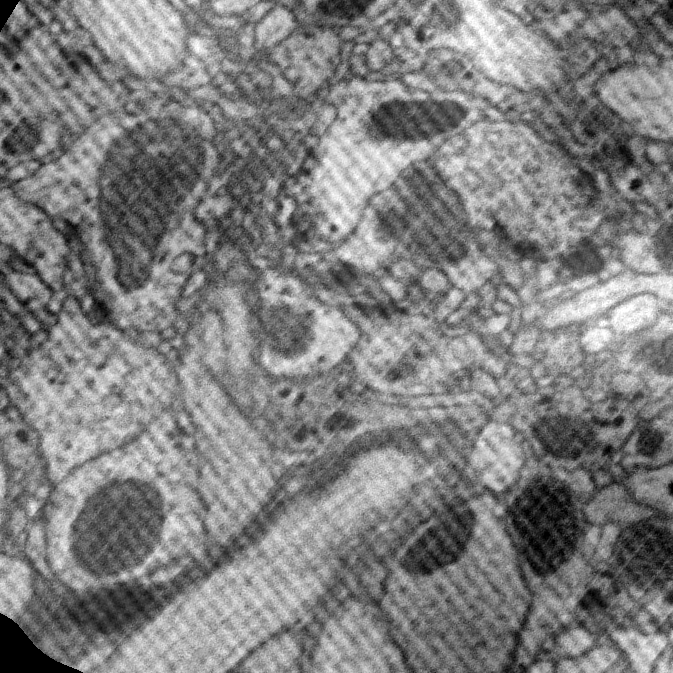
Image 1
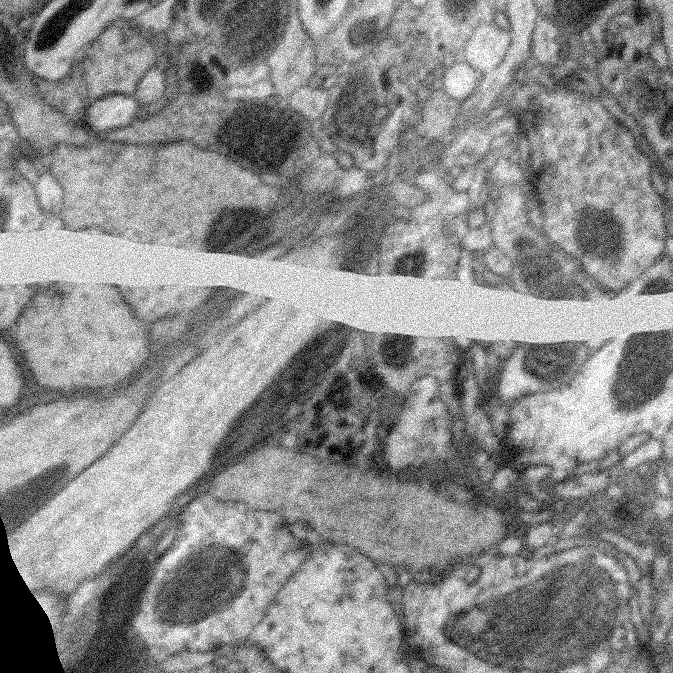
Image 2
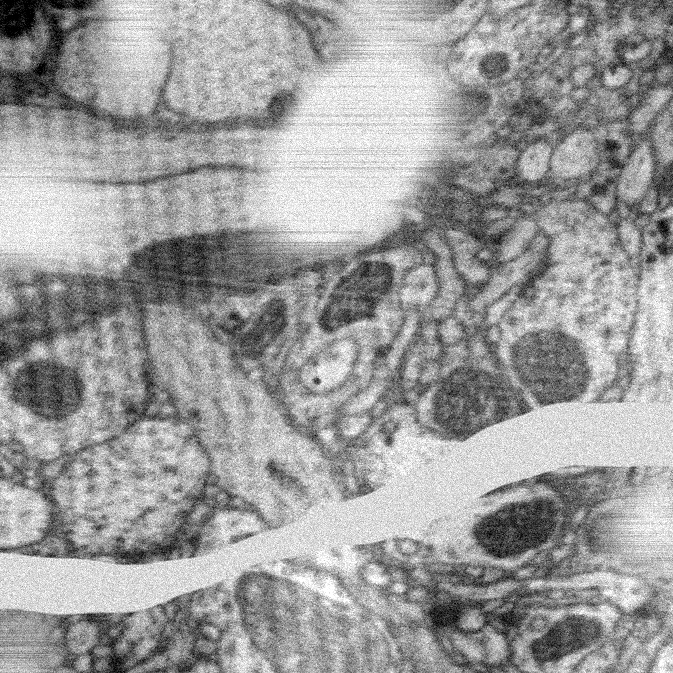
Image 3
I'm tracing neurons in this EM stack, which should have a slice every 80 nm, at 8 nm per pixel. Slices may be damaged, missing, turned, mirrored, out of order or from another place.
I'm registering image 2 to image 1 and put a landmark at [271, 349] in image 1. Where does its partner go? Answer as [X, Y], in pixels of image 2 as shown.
[400, 465]

